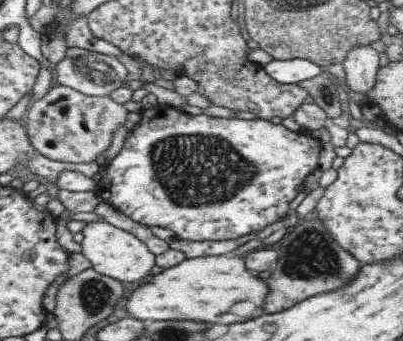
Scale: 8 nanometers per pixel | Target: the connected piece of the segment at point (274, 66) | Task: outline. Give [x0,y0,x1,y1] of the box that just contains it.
[265,59,323,84]

